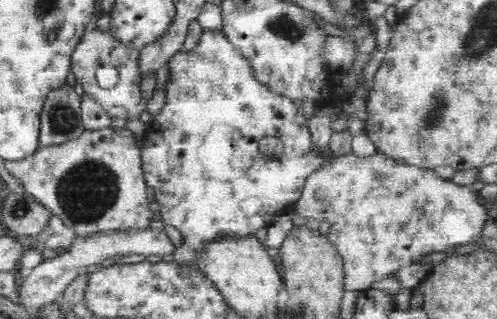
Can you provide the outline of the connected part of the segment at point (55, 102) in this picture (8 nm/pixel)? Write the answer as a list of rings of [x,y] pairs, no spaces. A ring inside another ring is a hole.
[[[68,84],[50,91],[40,123],[39,147],[62,145],[85,131],[81,121],[81,97]]]

